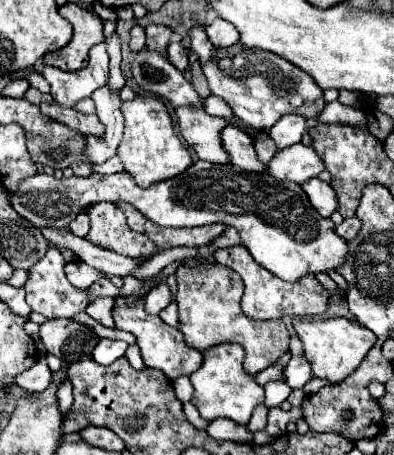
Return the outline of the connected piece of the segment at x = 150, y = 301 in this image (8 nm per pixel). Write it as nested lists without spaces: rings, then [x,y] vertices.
[[[166,282],[157,285],[149,294],[146,295],[144,300],[144,307],[147,313],[159,315],[161,309],[165,309],[172,301],[171,289]]]

